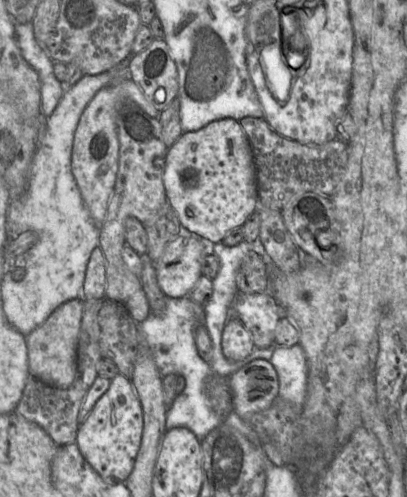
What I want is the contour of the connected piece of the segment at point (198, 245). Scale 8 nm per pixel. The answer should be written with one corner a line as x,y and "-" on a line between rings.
182,232
167,244
161,258
155,263
158,285
166,297
182,298
190,294
202,276
202,258
210,245
189,232

